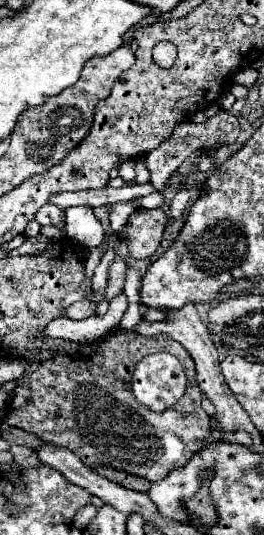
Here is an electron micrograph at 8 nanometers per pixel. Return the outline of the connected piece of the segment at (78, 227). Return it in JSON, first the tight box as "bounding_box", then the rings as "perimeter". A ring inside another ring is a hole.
{"bounding_box":[65,206,105,248],"perimeter":[[[79,206],[79,208],[65,212],[65,222],[67,222],[65,230],[71,240],[83,244],[85,248],[101,246],[105,232],[103,232],[103,228],[91,208]]]}

